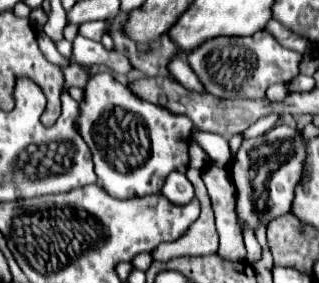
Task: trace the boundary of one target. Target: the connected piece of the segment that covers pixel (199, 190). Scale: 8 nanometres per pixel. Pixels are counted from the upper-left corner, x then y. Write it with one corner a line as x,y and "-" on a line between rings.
187,172
187,178
195,186
195,196
201,202
201,216
189,228
189,232
185,232
185,236
181,236
181,240
159,244
151,252
153,260
167,262
171,258
179,258
185,254
187,256
201,256
201,254
214,254
218,250
219,235
216,229
215,216
207,188
201,180
201,172

